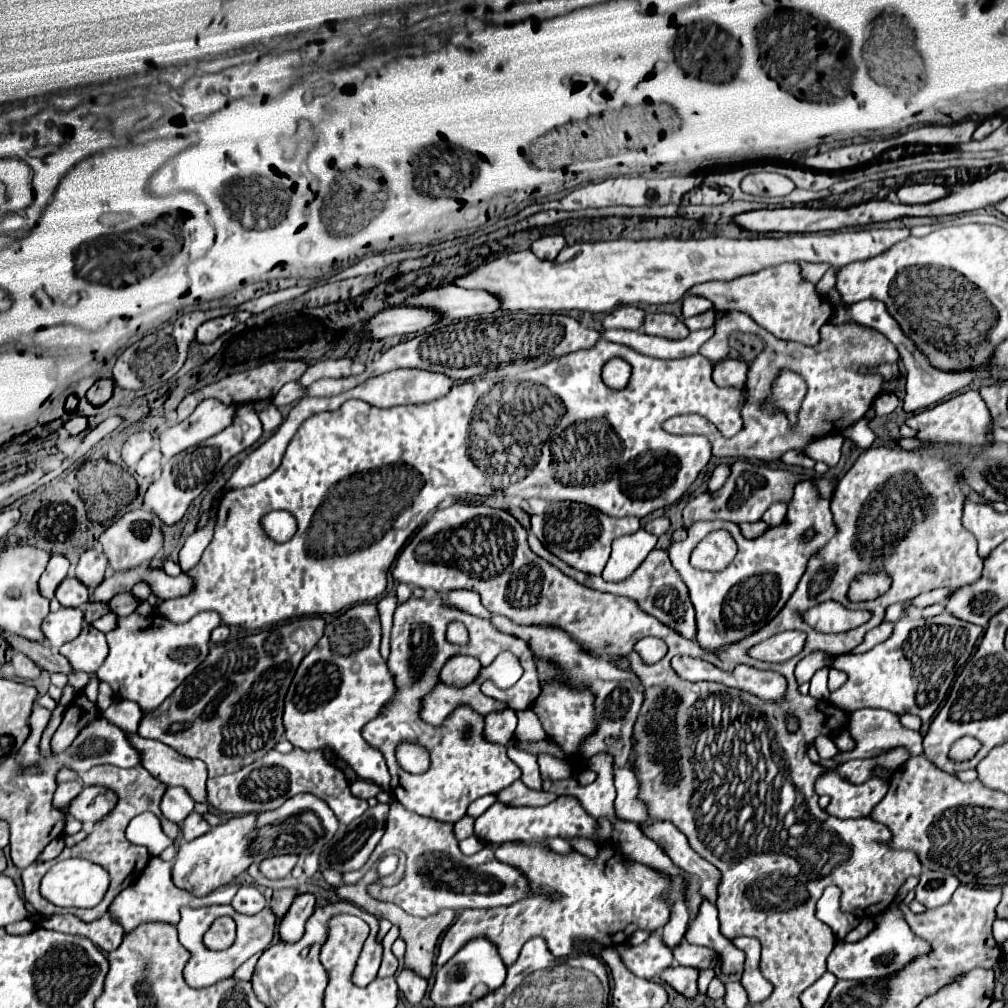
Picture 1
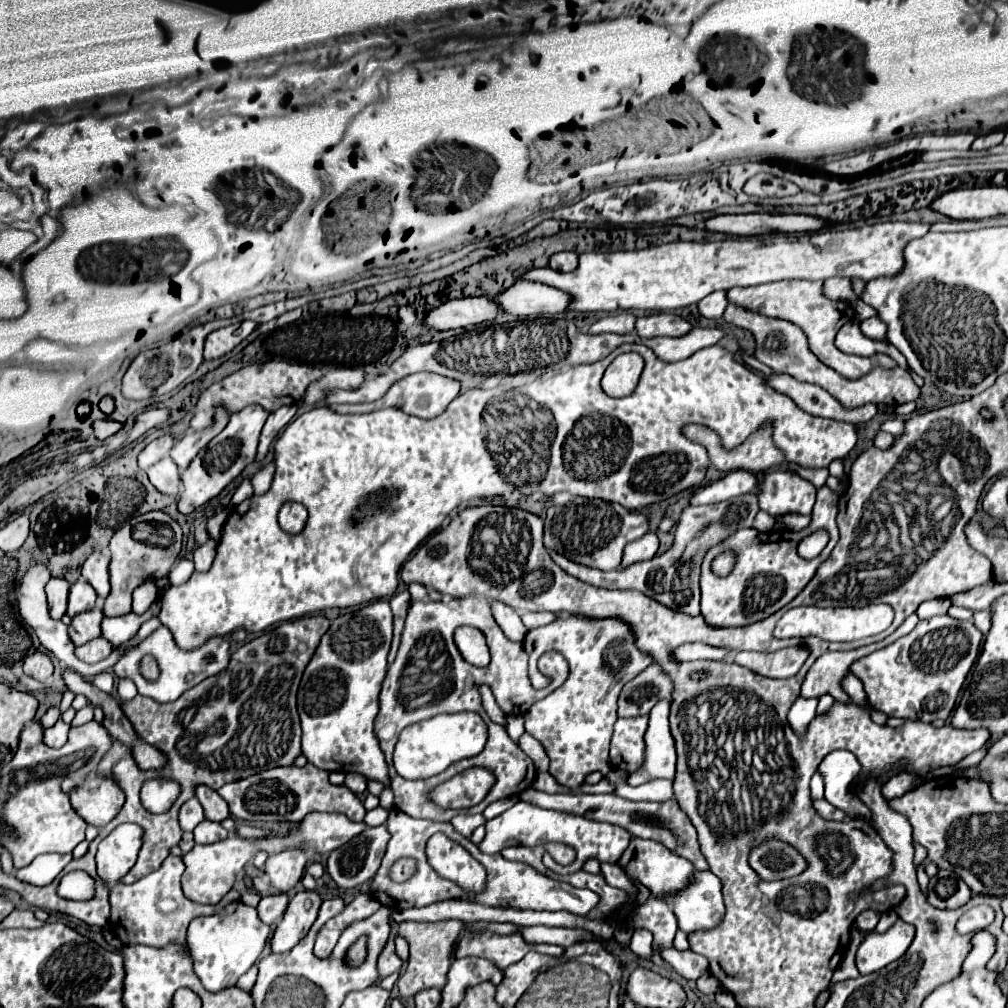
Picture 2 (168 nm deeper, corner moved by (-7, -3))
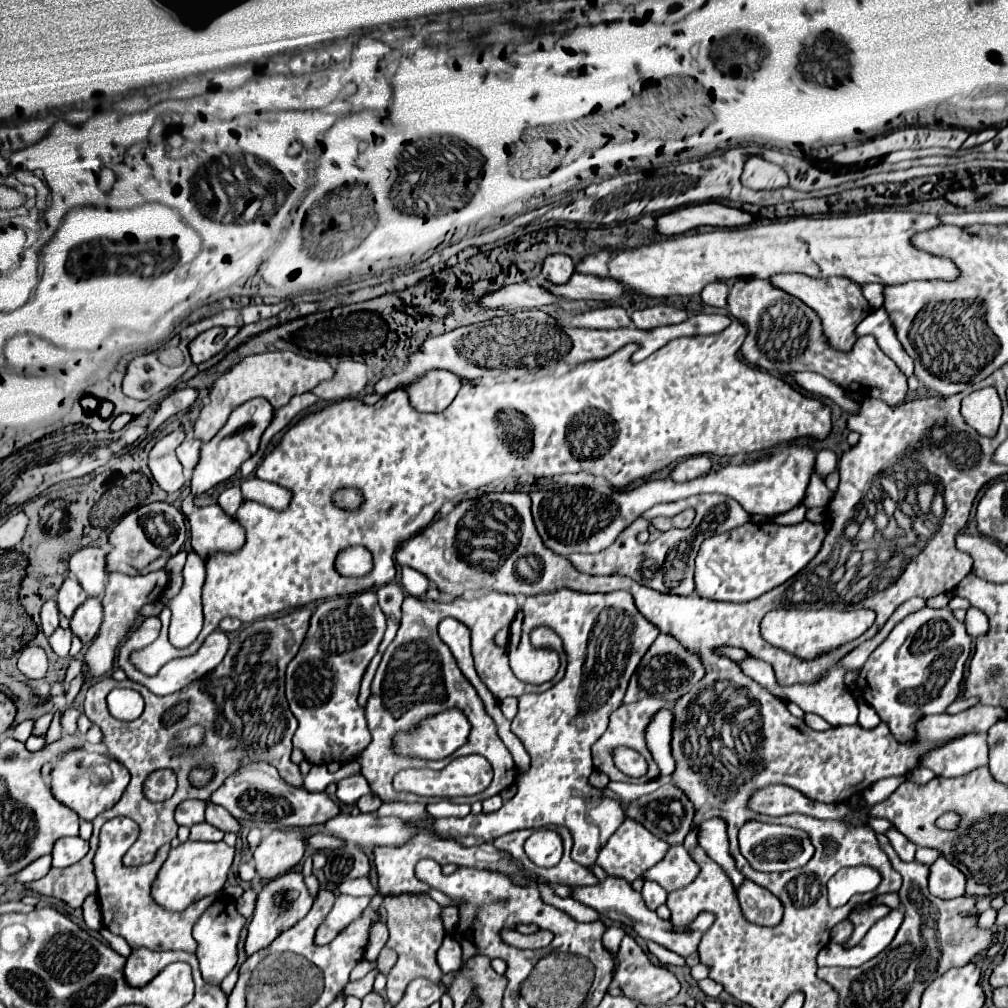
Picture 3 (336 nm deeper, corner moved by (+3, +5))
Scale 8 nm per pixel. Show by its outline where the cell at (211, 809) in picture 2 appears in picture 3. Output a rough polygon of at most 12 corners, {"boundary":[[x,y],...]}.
{"boundary":[[208,803],[206,821],[224,833],[238,833],[240,823],[220,805]]}

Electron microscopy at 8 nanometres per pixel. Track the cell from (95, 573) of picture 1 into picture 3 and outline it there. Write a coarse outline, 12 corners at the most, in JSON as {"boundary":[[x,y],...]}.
{"boundary":[[82,547],[70,557],[70,575],[88,597],[102,597],[106,551]]}

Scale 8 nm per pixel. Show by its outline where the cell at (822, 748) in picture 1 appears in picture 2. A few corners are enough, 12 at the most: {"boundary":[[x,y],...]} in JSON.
{"boundary":[[850,751],[828,753],[824,775],[826,801],[848,817],[870,819],[870,809],[850,783],[862,765]]}

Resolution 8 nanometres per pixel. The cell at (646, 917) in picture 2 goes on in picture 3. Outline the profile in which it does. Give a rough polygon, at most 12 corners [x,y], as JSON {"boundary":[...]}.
{"boundary":[[646,881],[642,897],[650,909],[666,903],[666,891]]}

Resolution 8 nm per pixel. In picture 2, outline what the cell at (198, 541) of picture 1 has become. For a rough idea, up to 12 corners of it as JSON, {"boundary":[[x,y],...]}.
{"boundary":[[210,537],[194,549],[196,569],[210,569],[216,541]]}

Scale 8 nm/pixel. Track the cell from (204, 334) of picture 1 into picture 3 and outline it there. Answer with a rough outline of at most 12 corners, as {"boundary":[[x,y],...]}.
{"boundary":[[212,327],[190,343],[192,363],[218,355],[236,327]]}

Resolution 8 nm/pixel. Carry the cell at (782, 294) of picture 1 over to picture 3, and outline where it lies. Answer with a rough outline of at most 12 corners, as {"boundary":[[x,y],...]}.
{"boundary":[[802,273],[770,279],[822,319],[832,347],[850,351],[872,311],[862,285]]}

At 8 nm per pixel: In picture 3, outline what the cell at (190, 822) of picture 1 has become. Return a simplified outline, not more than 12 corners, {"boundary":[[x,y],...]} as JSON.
{"boundary":[[208,823],[190,829],[192,841],[222,841],[224,833]]}

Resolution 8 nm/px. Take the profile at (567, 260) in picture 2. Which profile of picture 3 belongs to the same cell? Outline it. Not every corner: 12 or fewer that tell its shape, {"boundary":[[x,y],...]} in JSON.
{"boundary":[[550,255],[544,261],[542,277],[564,285],[574,273],[568,255]]}

